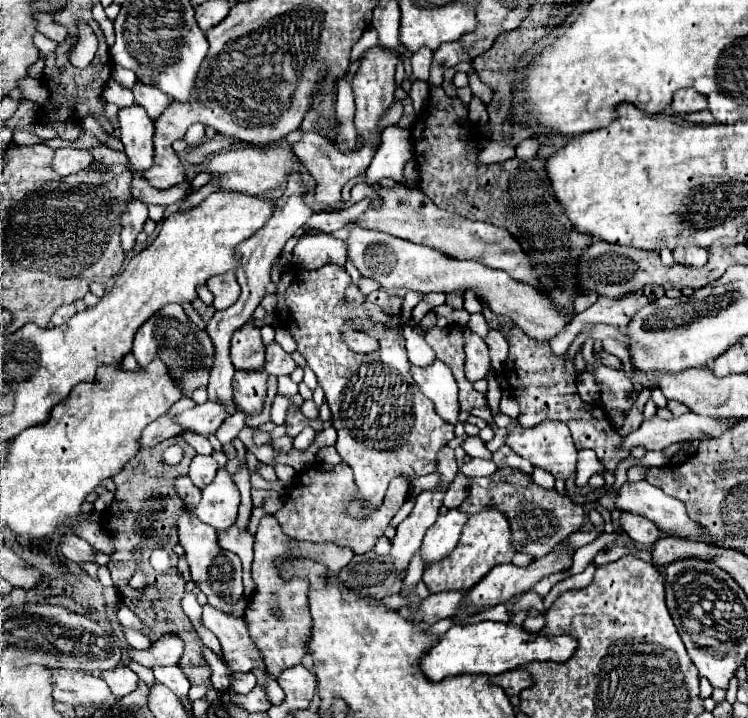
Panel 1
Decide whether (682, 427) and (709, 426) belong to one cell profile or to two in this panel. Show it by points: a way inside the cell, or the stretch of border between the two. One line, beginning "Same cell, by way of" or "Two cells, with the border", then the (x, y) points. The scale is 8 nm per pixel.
Same cell, by way of (695, 424)

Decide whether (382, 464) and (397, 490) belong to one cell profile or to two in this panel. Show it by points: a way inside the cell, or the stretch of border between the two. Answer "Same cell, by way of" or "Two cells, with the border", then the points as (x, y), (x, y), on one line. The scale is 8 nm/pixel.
Two cells, with the border (370, 509), (377, 509), (381, 505), (388, 485), (393, 478), (404, 477), (410, 481)

